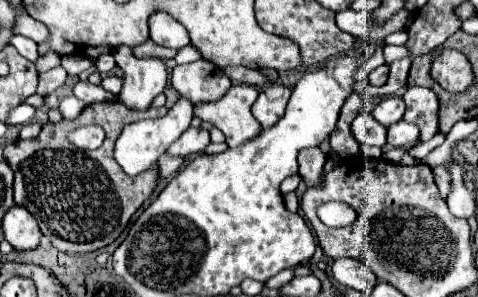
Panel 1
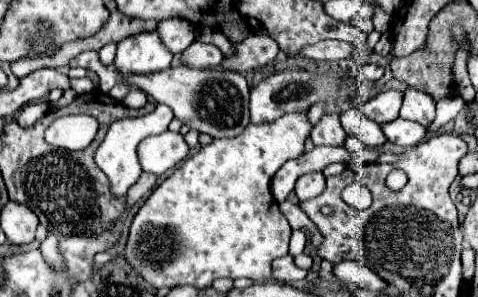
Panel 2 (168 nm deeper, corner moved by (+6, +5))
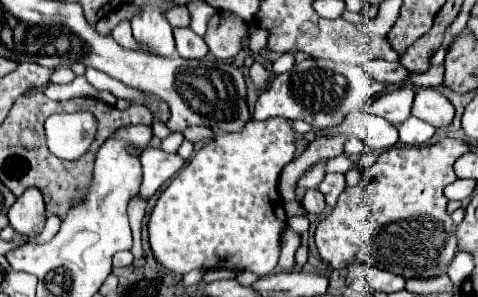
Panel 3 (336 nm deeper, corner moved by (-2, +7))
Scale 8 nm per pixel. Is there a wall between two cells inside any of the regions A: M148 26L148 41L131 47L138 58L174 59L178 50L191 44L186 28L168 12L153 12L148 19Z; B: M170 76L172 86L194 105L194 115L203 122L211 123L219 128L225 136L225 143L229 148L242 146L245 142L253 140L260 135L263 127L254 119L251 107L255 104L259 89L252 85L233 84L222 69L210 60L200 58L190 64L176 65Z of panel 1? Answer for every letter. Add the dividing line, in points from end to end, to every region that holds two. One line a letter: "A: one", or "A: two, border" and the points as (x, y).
A: two, border (149, 39), (160, 45), (177, 50)
B: two, border (234, 84), (221, 98), (197, 103), (194, 106)

